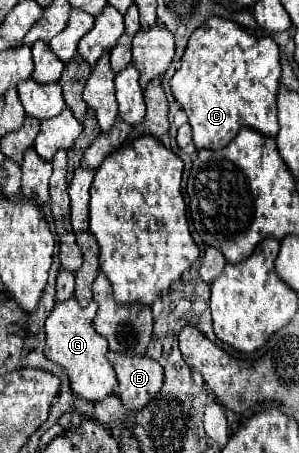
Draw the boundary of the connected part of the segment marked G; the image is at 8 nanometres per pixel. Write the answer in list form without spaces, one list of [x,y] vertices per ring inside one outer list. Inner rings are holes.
[[[69,298],[65,302],[57,302],[53,312],[45,320],[45,332],[47,332],[45,356],[67,370],[73,396],[89,402],[105,400],[107,396],[115,394],[117,386],[115,370],[107,362],[107,340],[93,328],[95,312],[97,302],[89,302],[89,306],[81,308],[75,298]]]

